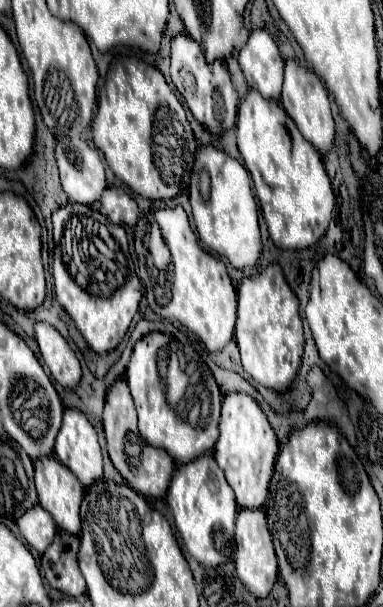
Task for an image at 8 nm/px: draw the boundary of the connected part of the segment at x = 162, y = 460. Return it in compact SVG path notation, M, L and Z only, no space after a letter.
M118 380L108 396L106 396L106 406L102 414L102 424L104 424L104 434L106 434L106 446L112 464L116 470L122 474L122 478L128 482L128 486L142 494L144 498L162 498L166 494L166 486L170 484L172 472L174 472L174 460L170 454L162 448L150 446L138 432L136 426L136 410L134 402L128 390L128 384L124 380Z

